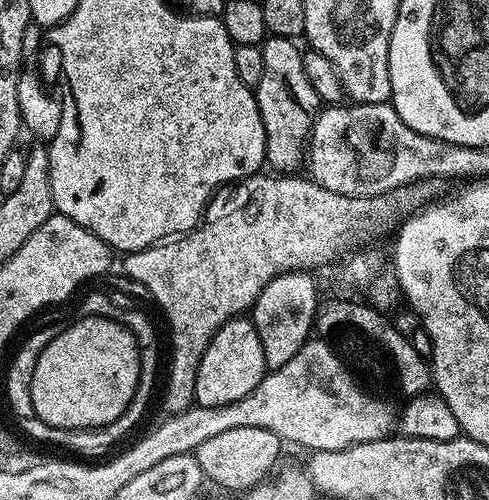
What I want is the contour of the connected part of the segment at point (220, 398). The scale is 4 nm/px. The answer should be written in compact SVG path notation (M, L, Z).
M245 317L228 319L201 354L193 390L196 406L231 405L231 401L247 397L247 393L251 393L251 389L255 389L255 385L259 385L266 374L263 345L259 341L255 325Z

